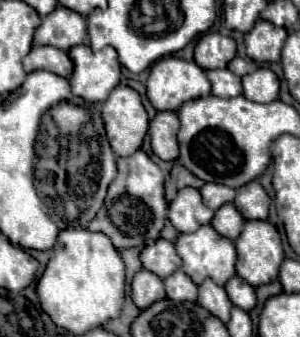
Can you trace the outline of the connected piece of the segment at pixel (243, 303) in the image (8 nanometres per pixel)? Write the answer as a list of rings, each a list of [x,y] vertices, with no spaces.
[[[240,276],[230,278],[224,288],[226,288],[226,292],[228,292],[228,296],[230,296],[234,306],[238,306],[238,308],[242,308],[246,312],[250,312],[256,306],[256,292],[254,292],[254,288],[250,284],[246,284]]]

